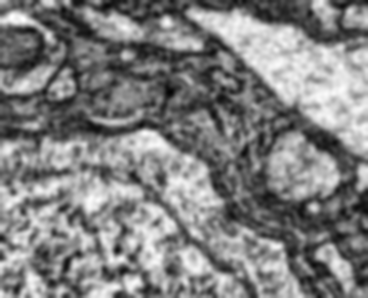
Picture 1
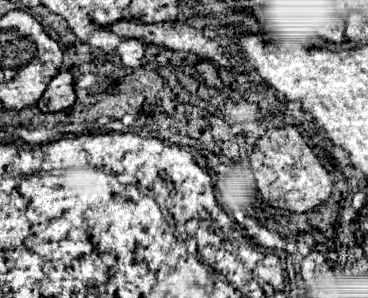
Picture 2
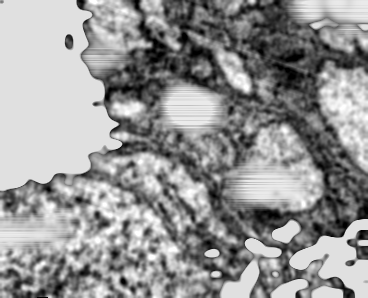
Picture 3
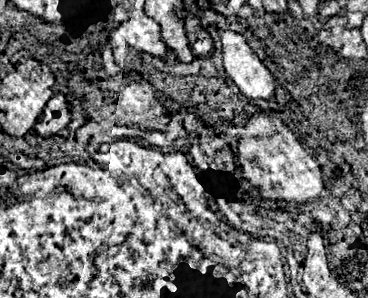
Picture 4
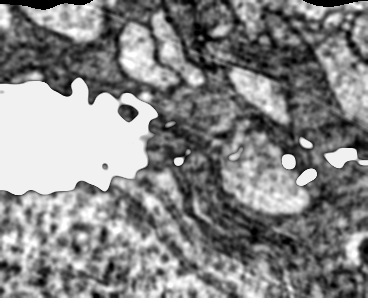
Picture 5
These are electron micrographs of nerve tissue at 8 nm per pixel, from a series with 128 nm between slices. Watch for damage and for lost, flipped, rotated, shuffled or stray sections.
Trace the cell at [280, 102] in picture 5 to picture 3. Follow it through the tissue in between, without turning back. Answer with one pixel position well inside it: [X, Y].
[232, 65]

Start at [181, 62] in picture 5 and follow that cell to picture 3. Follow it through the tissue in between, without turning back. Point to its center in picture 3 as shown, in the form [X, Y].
[163, 3]

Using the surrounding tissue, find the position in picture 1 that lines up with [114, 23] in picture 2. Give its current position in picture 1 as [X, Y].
[119, 23]

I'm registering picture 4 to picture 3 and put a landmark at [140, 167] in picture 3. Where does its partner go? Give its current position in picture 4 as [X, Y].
[142, 154]

